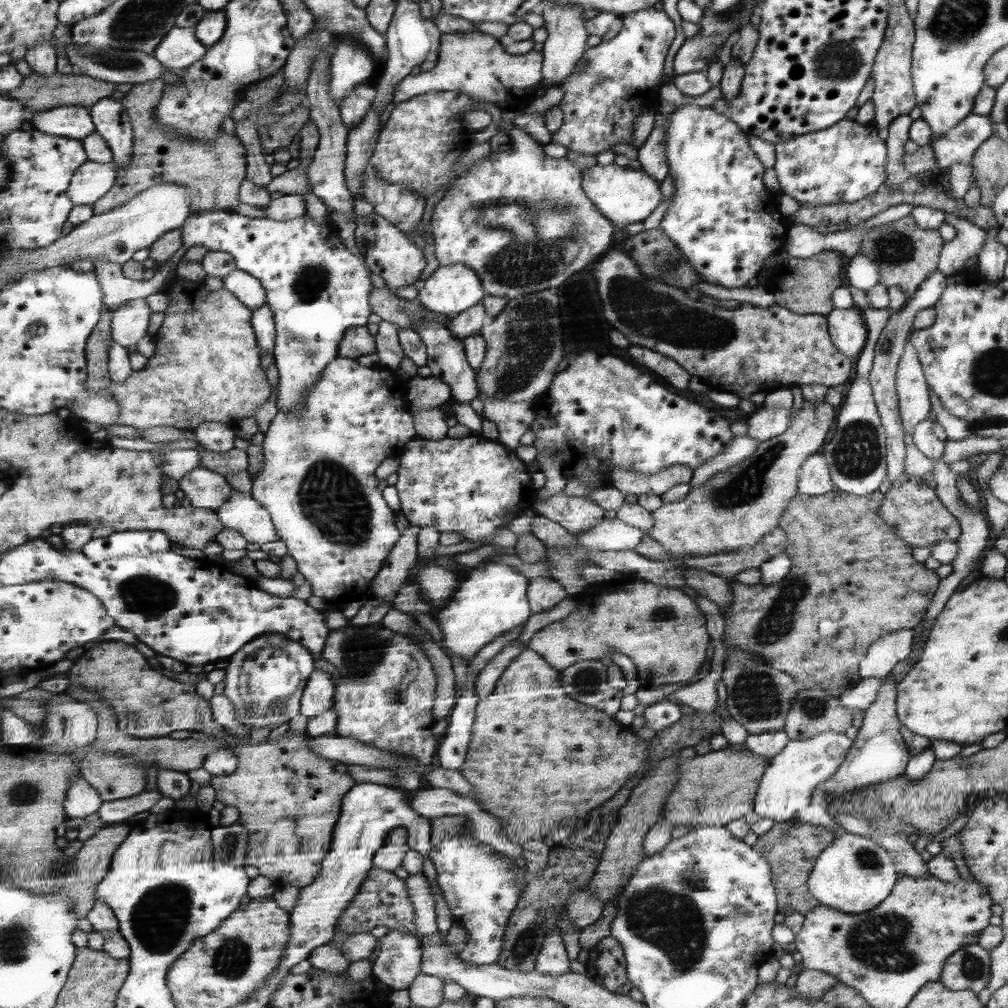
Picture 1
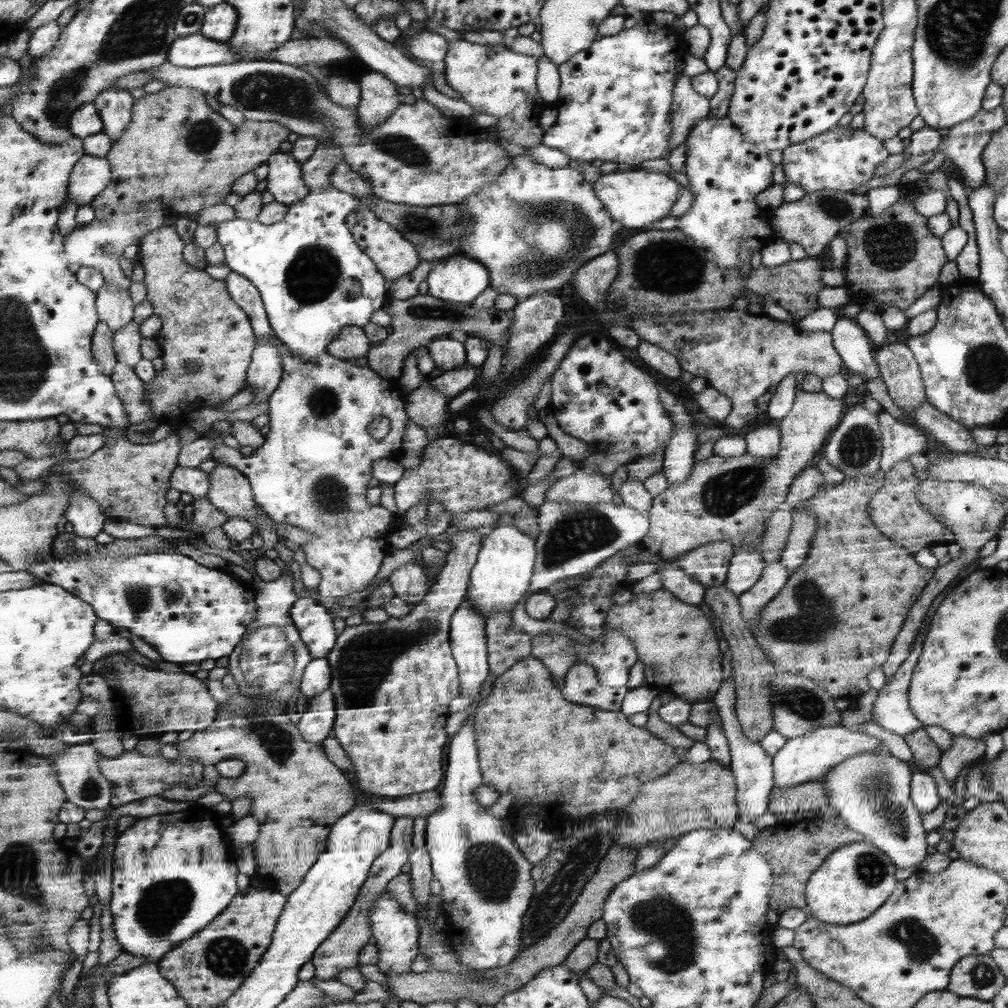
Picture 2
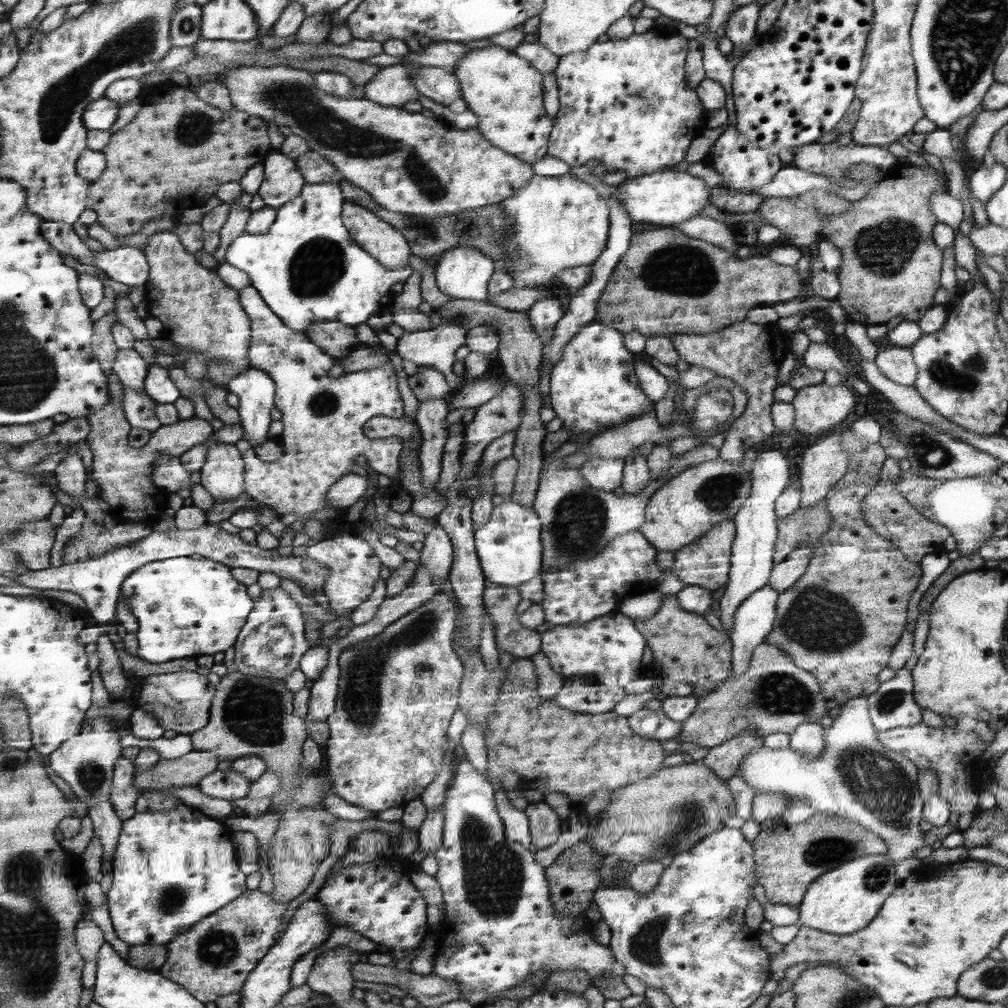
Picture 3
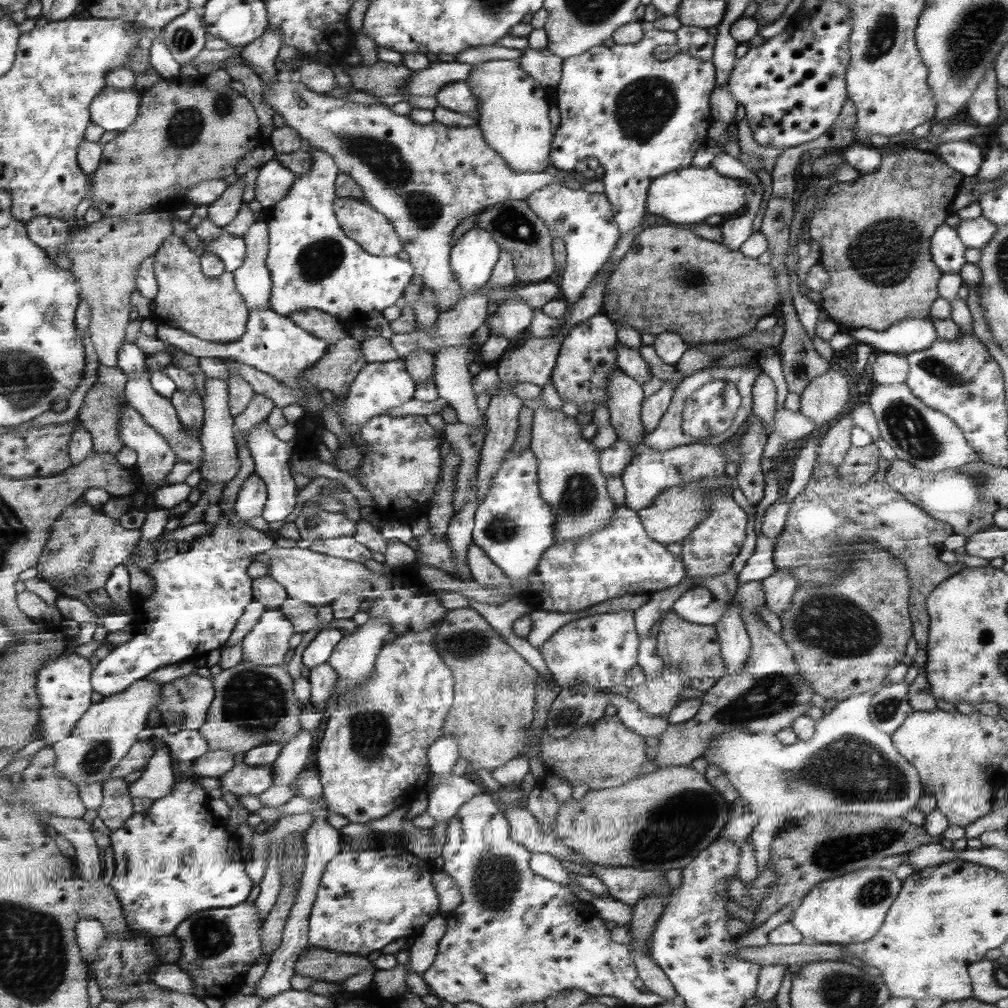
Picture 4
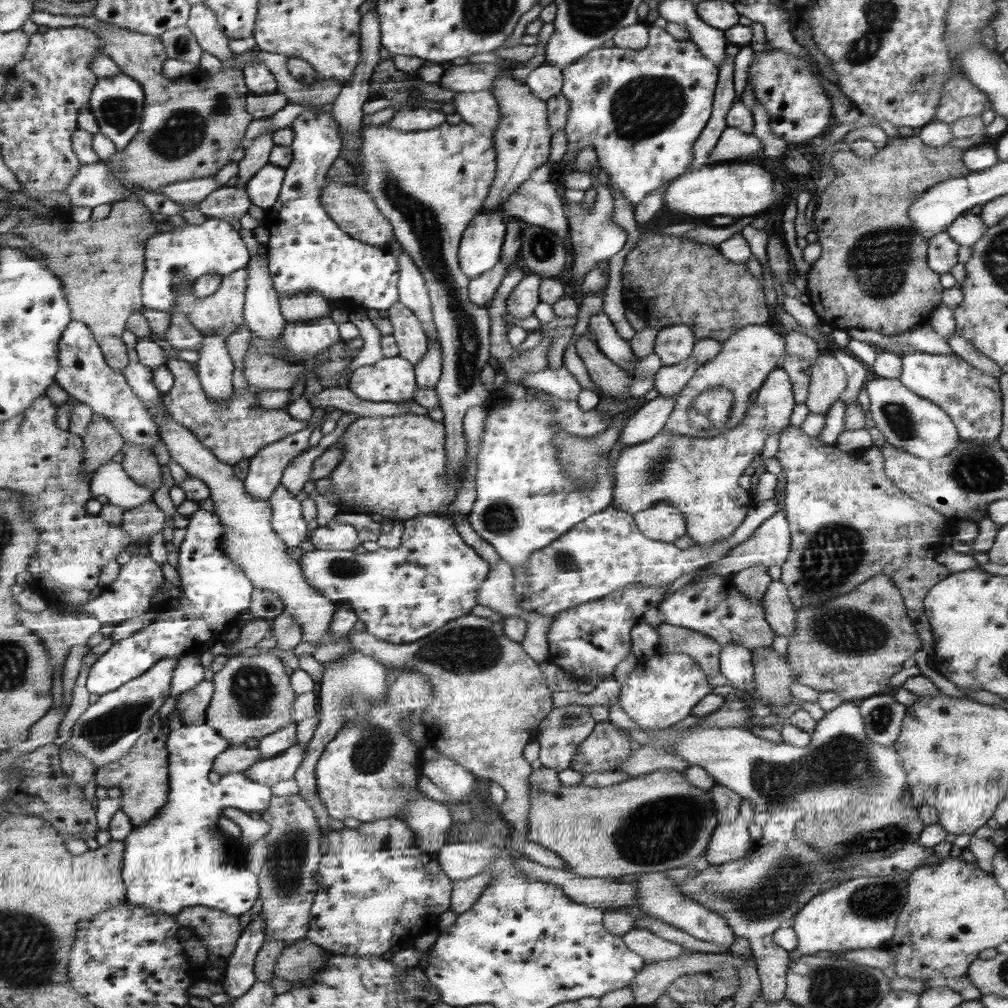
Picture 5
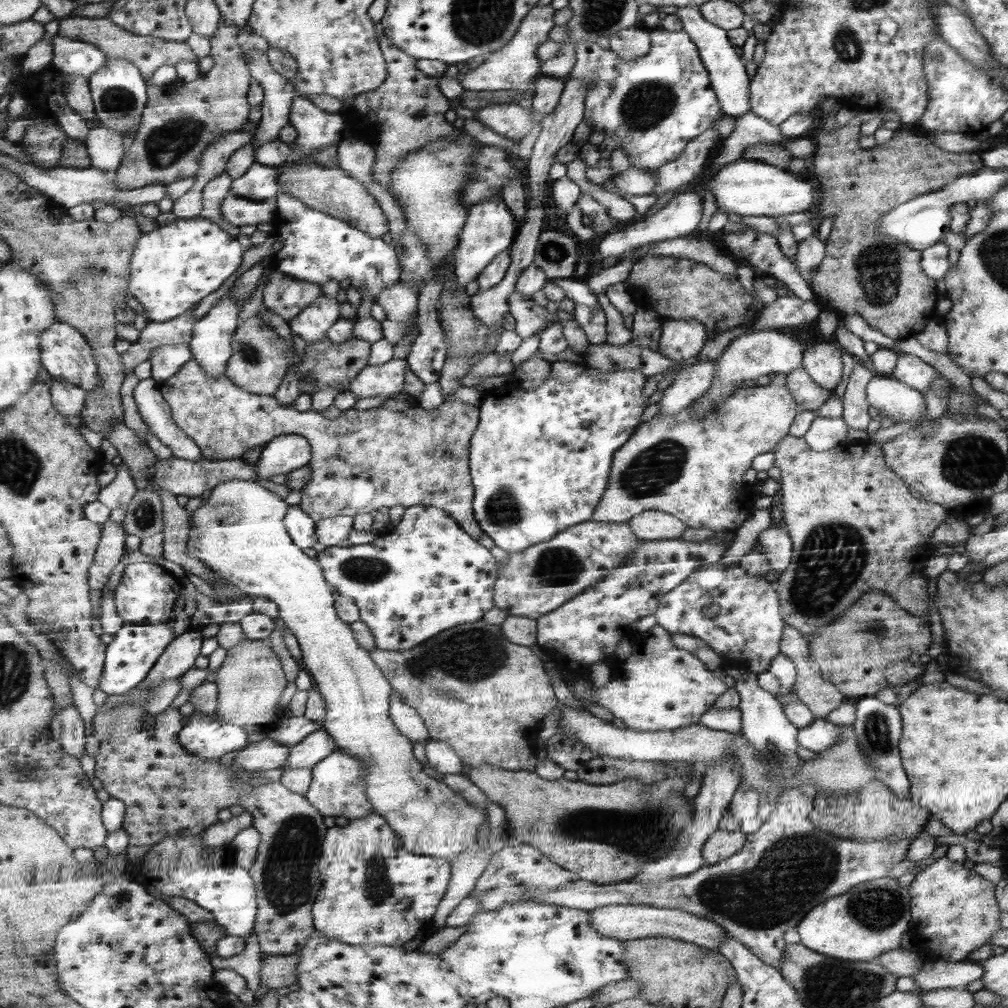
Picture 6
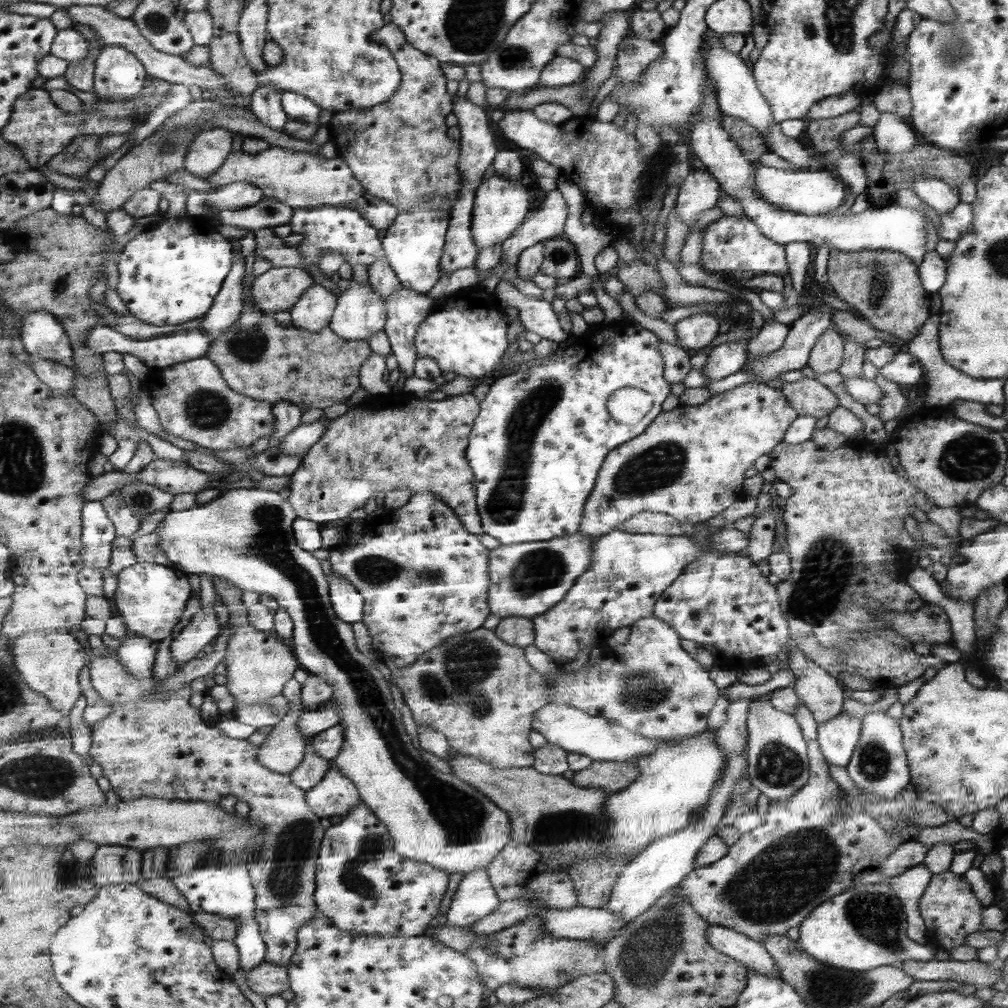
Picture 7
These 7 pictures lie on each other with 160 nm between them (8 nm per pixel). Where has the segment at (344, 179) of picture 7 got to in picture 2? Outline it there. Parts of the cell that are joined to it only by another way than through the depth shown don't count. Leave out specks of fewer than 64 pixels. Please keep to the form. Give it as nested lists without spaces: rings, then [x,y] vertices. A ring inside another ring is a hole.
[[[361,208],[349,214],[347,227],[351,228],[355,242],[359,247],[374,260],[375,265],[382,271],[387,280],[392,282],[399,280],[402,276],[411,274],[422,265],[419,258],[418,248],[403,236],[402,232],[394,228],[390,223],[384,222],[381,218],[368,208]]]

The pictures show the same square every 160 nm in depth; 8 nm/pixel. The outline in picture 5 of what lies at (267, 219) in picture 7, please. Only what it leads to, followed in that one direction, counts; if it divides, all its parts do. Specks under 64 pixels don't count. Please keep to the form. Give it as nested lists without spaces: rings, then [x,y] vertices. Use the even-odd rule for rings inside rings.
[[[223,187],[211,194],[199,206],[199,211],[210,219],[219,219],[229,222],[232,219],[241,220],[241,216],[248,214],[253,202],[247,190],[236,187]]]

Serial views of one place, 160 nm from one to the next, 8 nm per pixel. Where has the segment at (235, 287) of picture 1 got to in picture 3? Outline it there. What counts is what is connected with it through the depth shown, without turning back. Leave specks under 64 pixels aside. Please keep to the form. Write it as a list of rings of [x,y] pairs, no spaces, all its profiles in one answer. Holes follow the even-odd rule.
[[[253,286],[239,291],[240,301],[252,323],[252,345],[249,358],[251,366],[264,370],[277,383],[276,408],[282,413],[283,432],[279,438],[284,455],[275,462],[263,462],[252,449],[250,442],[242,438],[234,444],[243,455],[245,462],[245,493],[251,499],[269,506],[278,514],[293,514],[308,518],[311,514],[333,508],[326,501],[329,491],[345,475],[351,474],[355,458],[363,456],[377,473],[392,477],[400,474],[399,464],[404,442],[399,438],[371,439],[366,435],[365,426],[372,418],[386,416],[404,418],[405,402],[399,392],[397,371],[390,362],[371,370],[348,372],[340,377],[329,376],[337,359],[317,346],[306,334],[287,327],[274,310],[265,302],[262,294]],[[350,529],[338,537],[327,537],[307,546],[305,555],[328,568],[324,592],[328,597],[329,606],[337,615],[352,614],[374,593],[375,585],[381,578],[381,566],[384,565],[375,548]]]

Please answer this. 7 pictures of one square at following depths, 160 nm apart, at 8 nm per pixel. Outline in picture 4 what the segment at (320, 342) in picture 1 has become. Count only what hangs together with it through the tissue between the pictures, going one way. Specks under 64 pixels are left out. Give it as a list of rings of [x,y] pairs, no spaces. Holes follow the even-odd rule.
[[[310,146],[310,153],[314,156],[313,170],[296,176],[291,193],[273,208],[274,215],[267,222],[270,234],[267,269],[272,272],[273,279],[270,298],[272,309],[283,317],[289,317],[300,310],[318,308],[343,324],[354,323],[373,310],[382,314],[386,308],[395,306],[395,302],[407,290],[410,279],[414,278],[415,268],[410,260],[407,262],[397,257],[371,255],[346,235],[335,213],[336,183],[341,173],[338,163],[325,150]],[[221,230],[219,238],[213,243],[204,244],[204,254],[217,254],[217,258],[221,258],[225,262],[227,271],[234,273],[245,263],[247,257],[246,241]]]

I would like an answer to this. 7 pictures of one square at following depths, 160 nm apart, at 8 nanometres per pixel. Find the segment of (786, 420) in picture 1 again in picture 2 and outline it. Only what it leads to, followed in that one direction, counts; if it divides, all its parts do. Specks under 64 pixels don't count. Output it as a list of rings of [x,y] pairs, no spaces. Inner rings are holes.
[[[763,424],[743,435],[746,442],[746,453],[761,458],[763,462],[773,460],[780,441],[780,430],[772,424]]]

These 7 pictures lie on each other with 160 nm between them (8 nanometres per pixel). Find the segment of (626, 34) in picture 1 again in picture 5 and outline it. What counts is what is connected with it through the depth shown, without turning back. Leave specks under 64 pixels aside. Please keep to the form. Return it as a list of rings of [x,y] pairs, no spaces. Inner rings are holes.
[[[651,25],[643,49],[622,49],[615,45],[597,47],[561,71],[560,93],[567,99],[568,108],[562,128],[567,148],[557,166],[558,171],[567,171],[579,150],[591,146],[596,154],[596,165],[605,171],[609,184],[635,209],[647,194],[654,193],[663,183],[673,181],[688,170],[694,160],[694,142],[713,110],[718,82],[717,67],[705,58],[695,43],[675,39],[664,28]]]

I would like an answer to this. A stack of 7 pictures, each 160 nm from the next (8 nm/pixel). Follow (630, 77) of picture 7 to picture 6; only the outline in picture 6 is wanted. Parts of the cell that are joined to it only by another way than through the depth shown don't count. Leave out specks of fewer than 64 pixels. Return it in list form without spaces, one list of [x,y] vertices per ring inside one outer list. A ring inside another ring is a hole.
[[[627,27],[608,38],[609,50],[622,61],[633,60],[647,54],[651,44],[651,31],[647,28]]]

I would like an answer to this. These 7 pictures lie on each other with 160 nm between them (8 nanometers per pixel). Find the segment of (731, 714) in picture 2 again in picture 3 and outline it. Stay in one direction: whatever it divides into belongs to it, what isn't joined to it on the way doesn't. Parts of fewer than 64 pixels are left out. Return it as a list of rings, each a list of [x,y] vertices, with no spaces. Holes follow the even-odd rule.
[[[766,584],[749,594],[735,609],[730,628],[731,642],[734,642],[730,677],[747,671],[753,649],[764,642],[764,636],[771,630],[777,597],[778,592]]]

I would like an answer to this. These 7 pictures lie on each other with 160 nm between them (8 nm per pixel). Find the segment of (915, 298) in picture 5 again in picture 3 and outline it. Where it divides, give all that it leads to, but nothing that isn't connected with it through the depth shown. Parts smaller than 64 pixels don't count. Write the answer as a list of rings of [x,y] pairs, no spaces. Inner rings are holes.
[[[907,159],[901,164],[895,163],[892,169],[887,173],[883,174],[883,178],[874,184],[874,188],[870,189],[863,198],[857,201],[849,202],[849,207],[845,213],[839,213],[829,219],[823,221],[823,227],[821,227],[822,238],[821,241],[829,242],[833,244],[839,254],[841,254],[841,265],[839,265],[836,277],[840,284],[840,291],[837,293],[836,298],[837,304],[843,308],[847,321],[856,322],[864,326],[869,325],[884,325],[889,319],[900,316],[903,321],[916,323],[919,318],[922,318],[926,310],[934,305],[934,294],[937,292],[941,285],[941,272],[942,272],[942,251],[939,250],[938,246],[935,246],[933,240],[934,226],[938,224],[938,220],[935,219],[934,214],[931,212],[930,200],[931,194],[935,194],[937,190],[947,190],[945,187],[945,176],[938,174],[937,164],[932,163],[929,169],[919,169],[915,165],[912,165]]]

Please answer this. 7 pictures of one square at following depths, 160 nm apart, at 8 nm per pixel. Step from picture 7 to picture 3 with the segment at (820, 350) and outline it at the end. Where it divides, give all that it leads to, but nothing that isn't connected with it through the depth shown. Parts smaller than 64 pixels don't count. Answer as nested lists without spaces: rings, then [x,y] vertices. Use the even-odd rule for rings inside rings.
[[[821,382],[795,389],[790,403],[794,410],[792,428],[797,430],[801,436],[815,436],[815,434],[829,432],[835,424],[843,422],[847,412],[851,412],[855,400],[849,389],[842,384],[829,386],[825,382]]]

